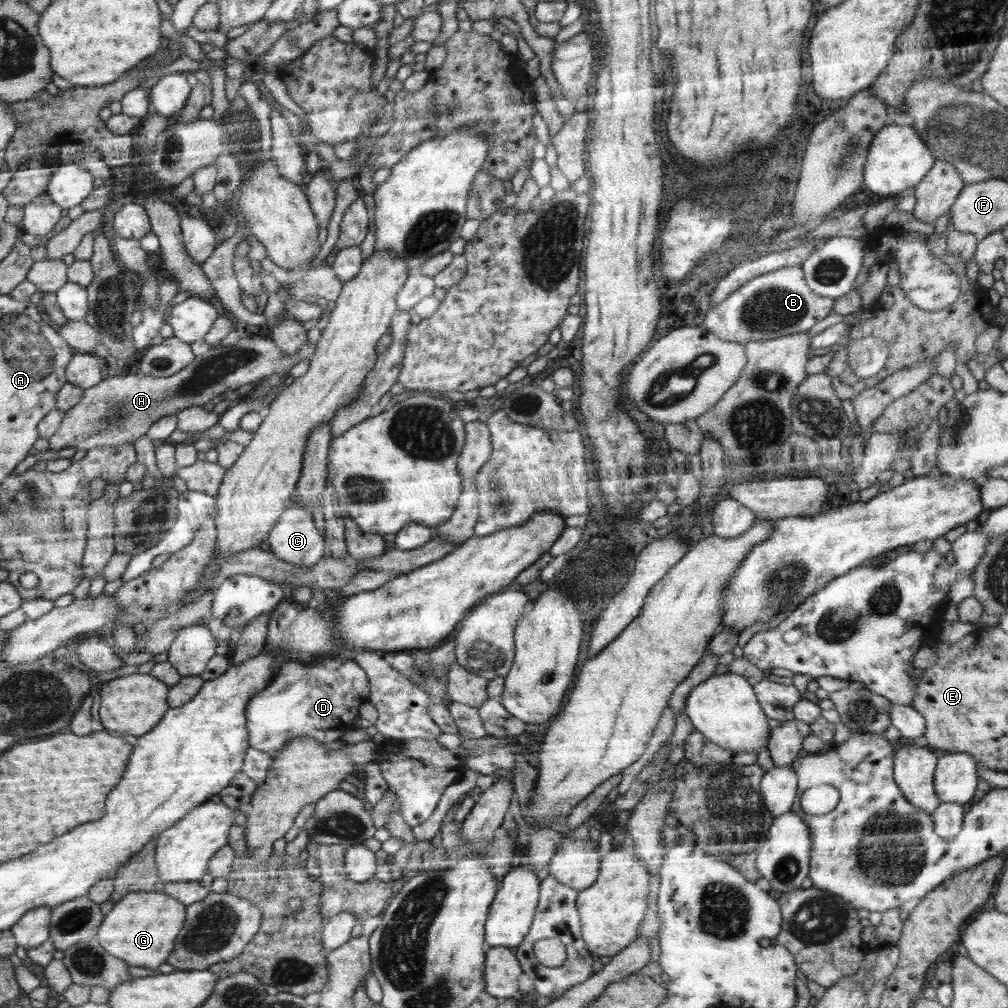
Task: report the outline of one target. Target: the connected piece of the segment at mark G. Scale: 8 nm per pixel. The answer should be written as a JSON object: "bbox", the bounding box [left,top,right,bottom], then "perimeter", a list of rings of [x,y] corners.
{"bbox":[97,891,187,971],"perimeter":[[[138,891],[128,894],[114,905],[104,916],[104,922],[97,930],[97,941],[111,956],[118,956],[130,967],[143,967],[157,971],[168,962],[174,950],[175,940],[183,927],[187,905],[176,897],[160,891]]]}

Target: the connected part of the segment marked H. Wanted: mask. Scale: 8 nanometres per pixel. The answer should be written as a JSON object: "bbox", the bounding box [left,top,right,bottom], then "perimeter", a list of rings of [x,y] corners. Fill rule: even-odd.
{"bbox":[49,335,317,450],"perimeter":[[[252,335],[243,337],[239,343],[230,346],[211,348],[208,352],[198,355],[188,367],[177,372],[176,375],[165,377],[153,377],[138,371],[129,372],[126,376],[112,376],[102,380],[100,384],[84,390],[81,402],[76,407],[64,411],[64,416],[58,430],[49,438],[49,450],[64,450],[64,448],[77,448],[85,450],[94,447],[107,447],[124,443],[133,443],[137,438],[144,436],[146,431],[165,416],[175,415],[177,412],[191,406],[203,406],[217,396],[234,395],[240,386],[255,383],[261,379],[283,374],[296,366],[300,360],[311,360],[317,351],[316,344],[304,342],[302,347],[294,355],[285,355],[277,348],[277,345],[266,335]]]}

